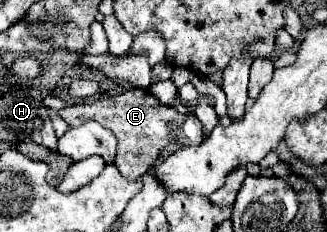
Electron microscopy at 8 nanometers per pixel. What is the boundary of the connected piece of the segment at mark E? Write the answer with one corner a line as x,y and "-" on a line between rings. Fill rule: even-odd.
131,88
123,94
99,98
93,104
71,106
59,112
69,126
77,126
85,120
97,120
101,126
109,128
117,138
115,166
127,180
141,178
147,172
147,168
155,162
159,152
167,146
167,142
181,140
185,144
201,144
203,140
201,122
193,114
179,114
175,108
161,104
151,92
145,94
141,88

